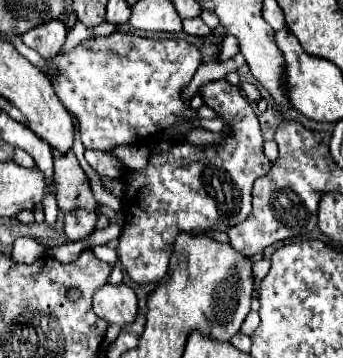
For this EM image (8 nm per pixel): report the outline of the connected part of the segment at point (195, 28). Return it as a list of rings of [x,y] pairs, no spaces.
[[[194,17],[194,19],[184,19],[184,31],[188,35],[210,35],[210,27],[200,19],[200,17]]]

